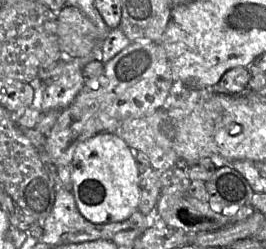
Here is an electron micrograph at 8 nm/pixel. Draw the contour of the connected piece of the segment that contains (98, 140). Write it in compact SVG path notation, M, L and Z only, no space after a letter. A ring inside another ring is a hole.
M101 132L81 142L71 161L71 193L80 214L89 222L122 222L137 211L139 173L130 147L114 133Z

